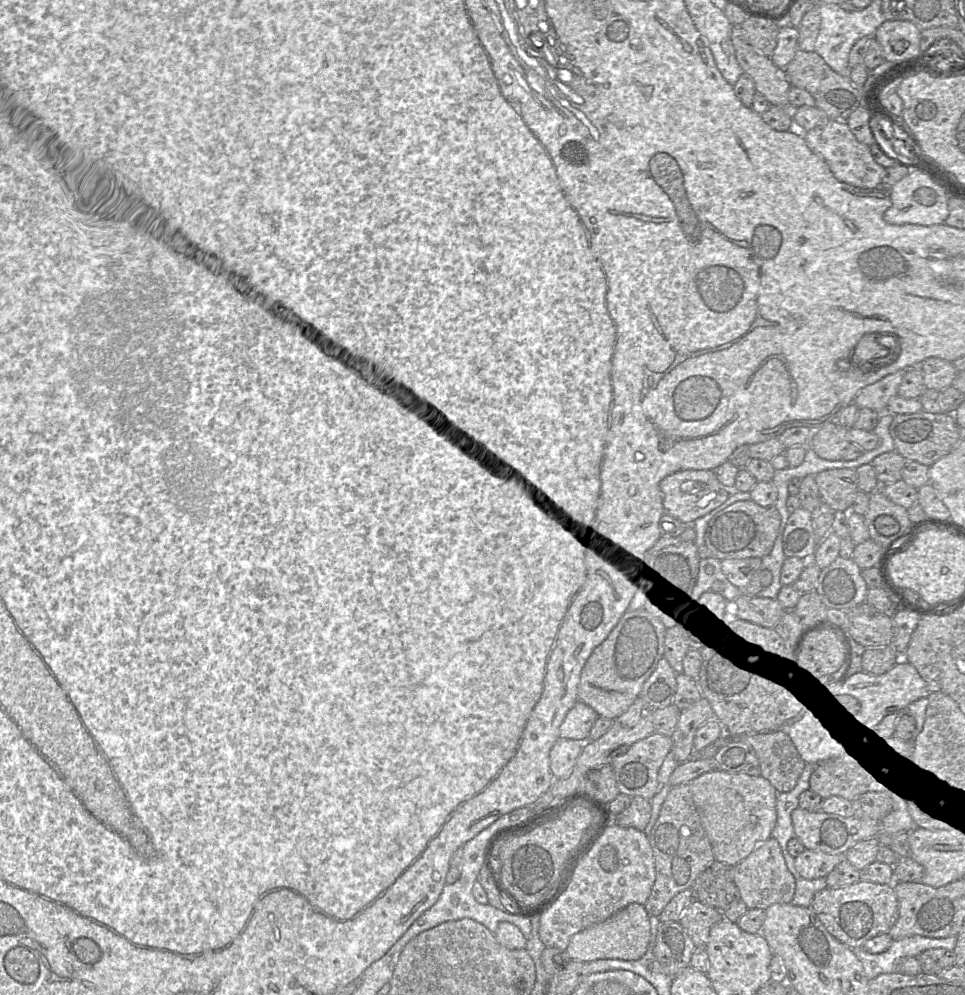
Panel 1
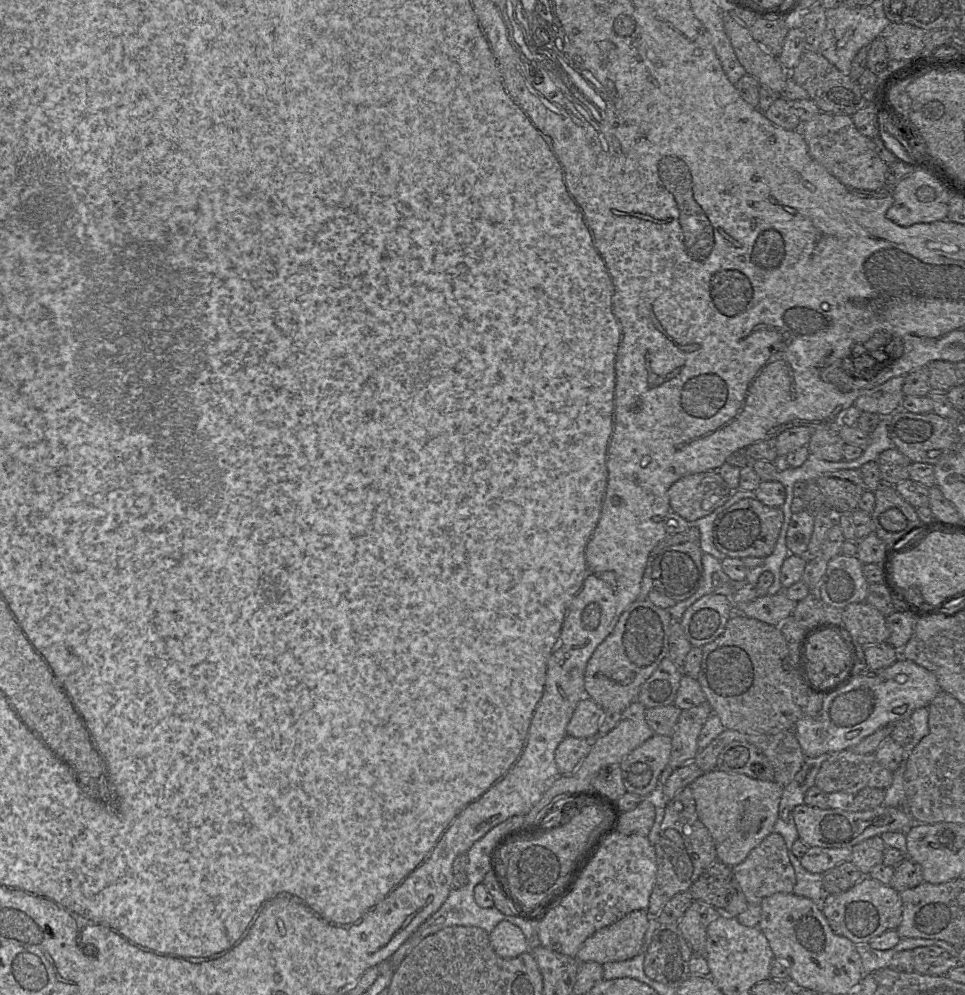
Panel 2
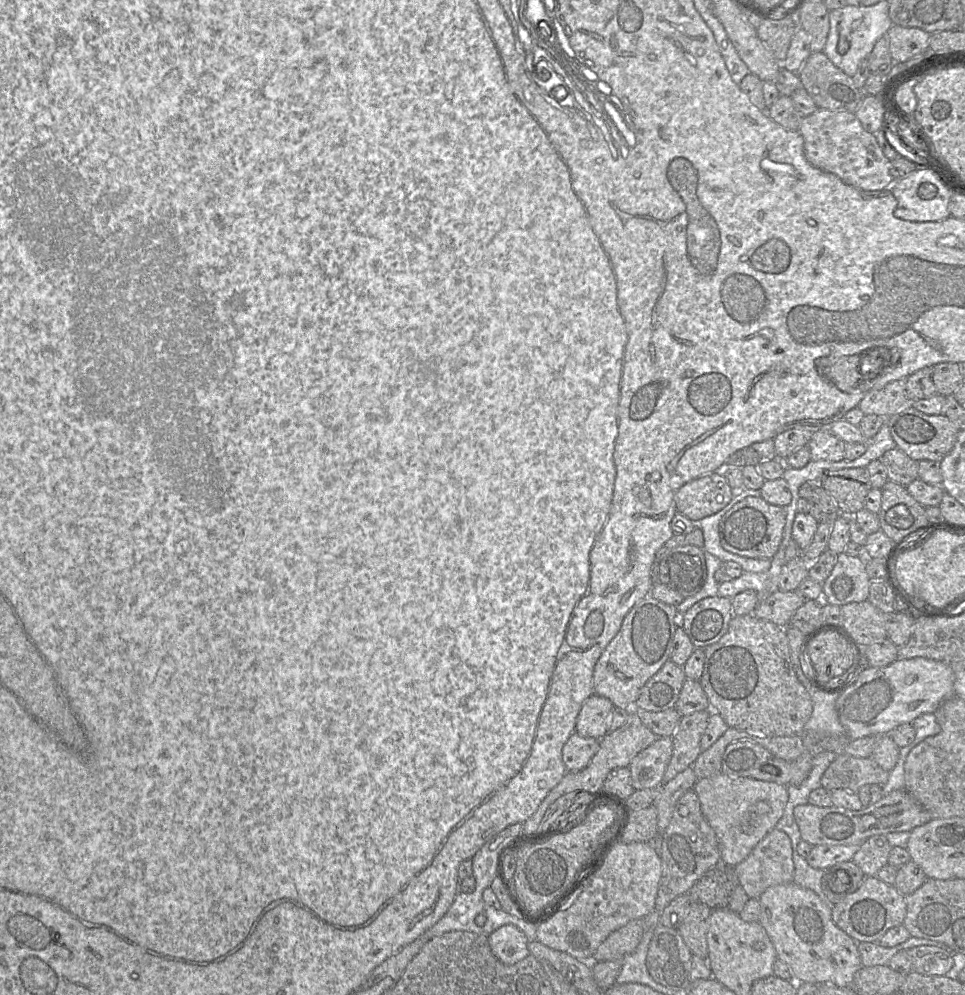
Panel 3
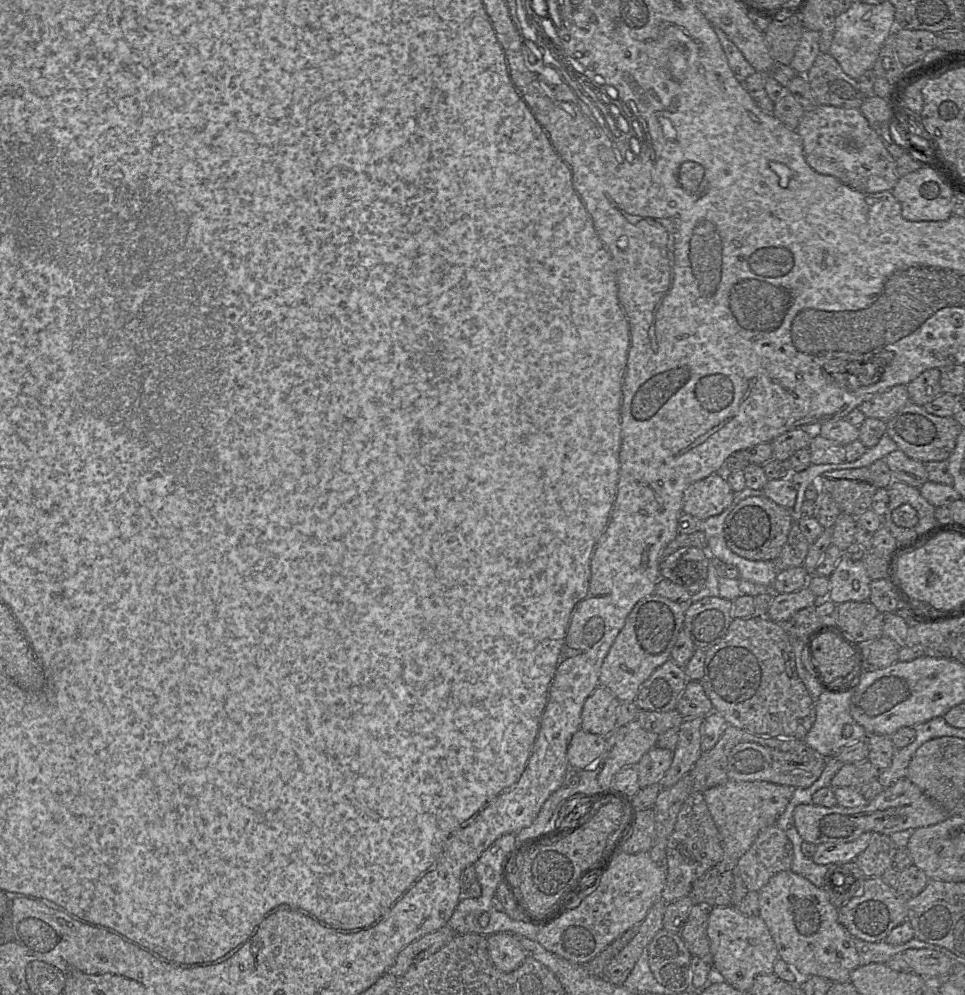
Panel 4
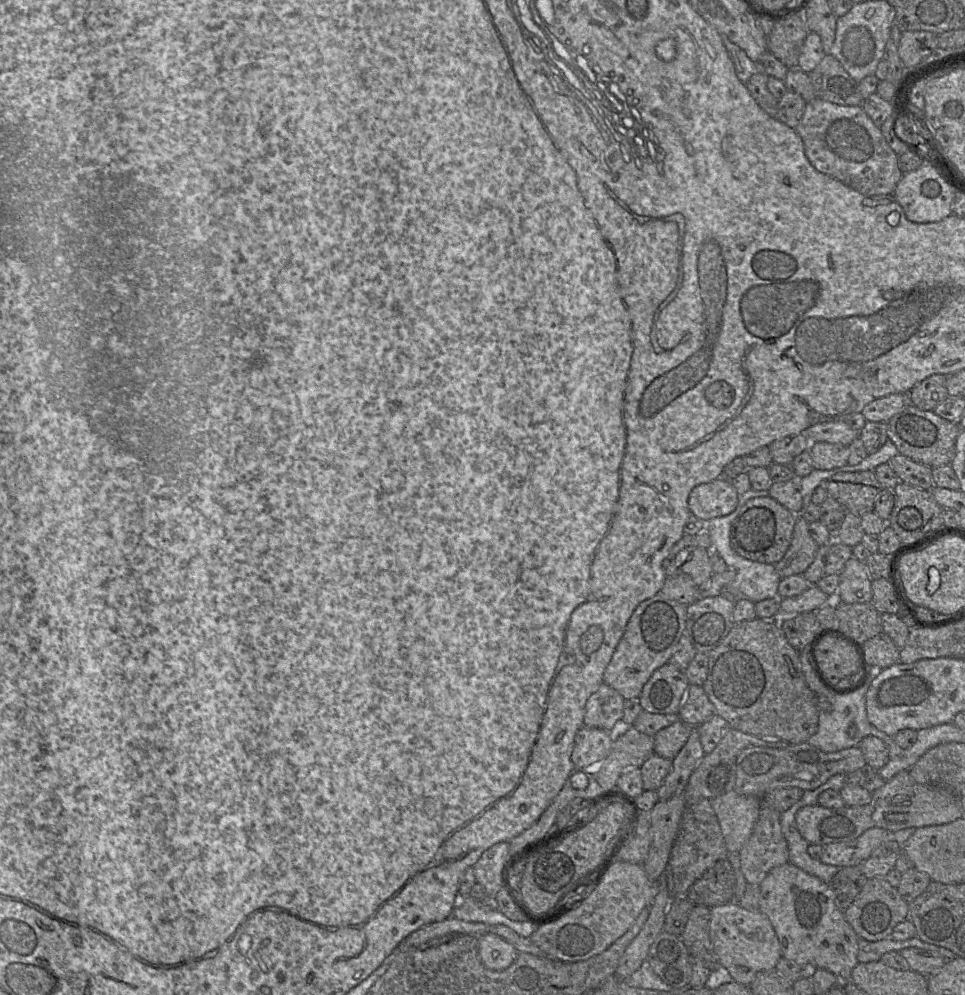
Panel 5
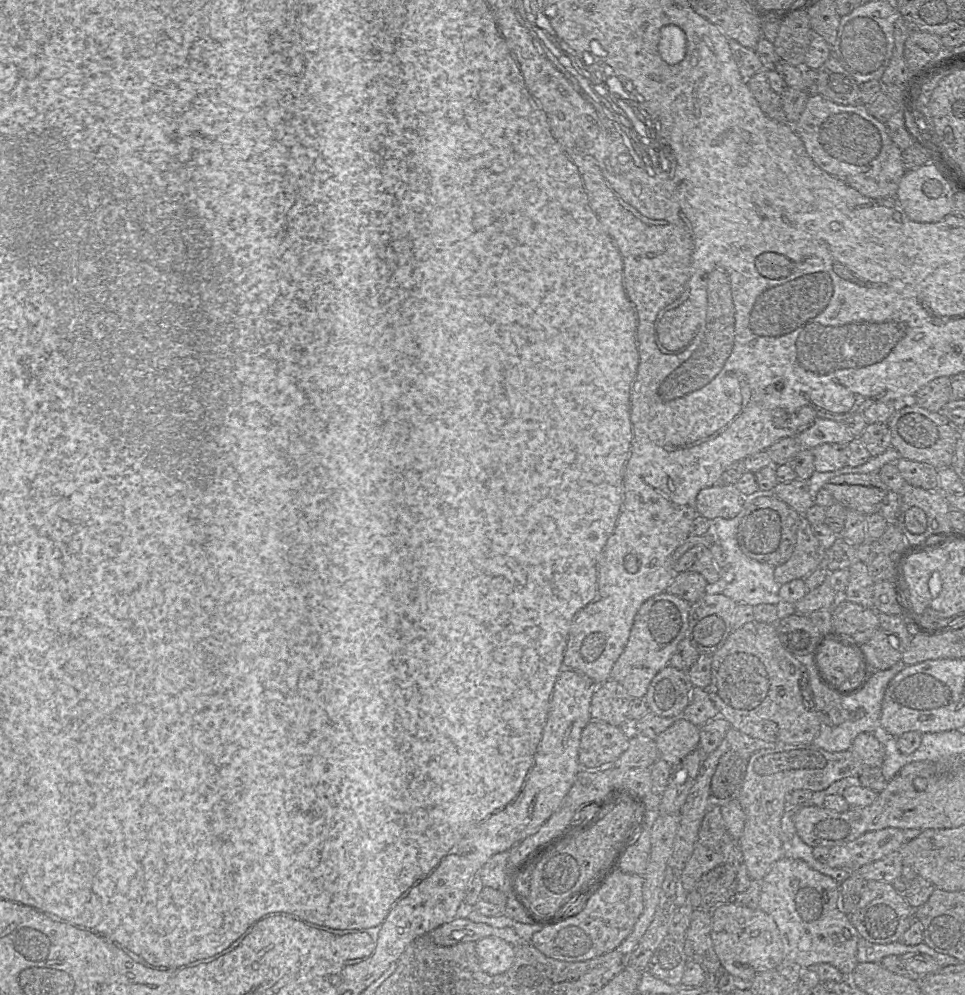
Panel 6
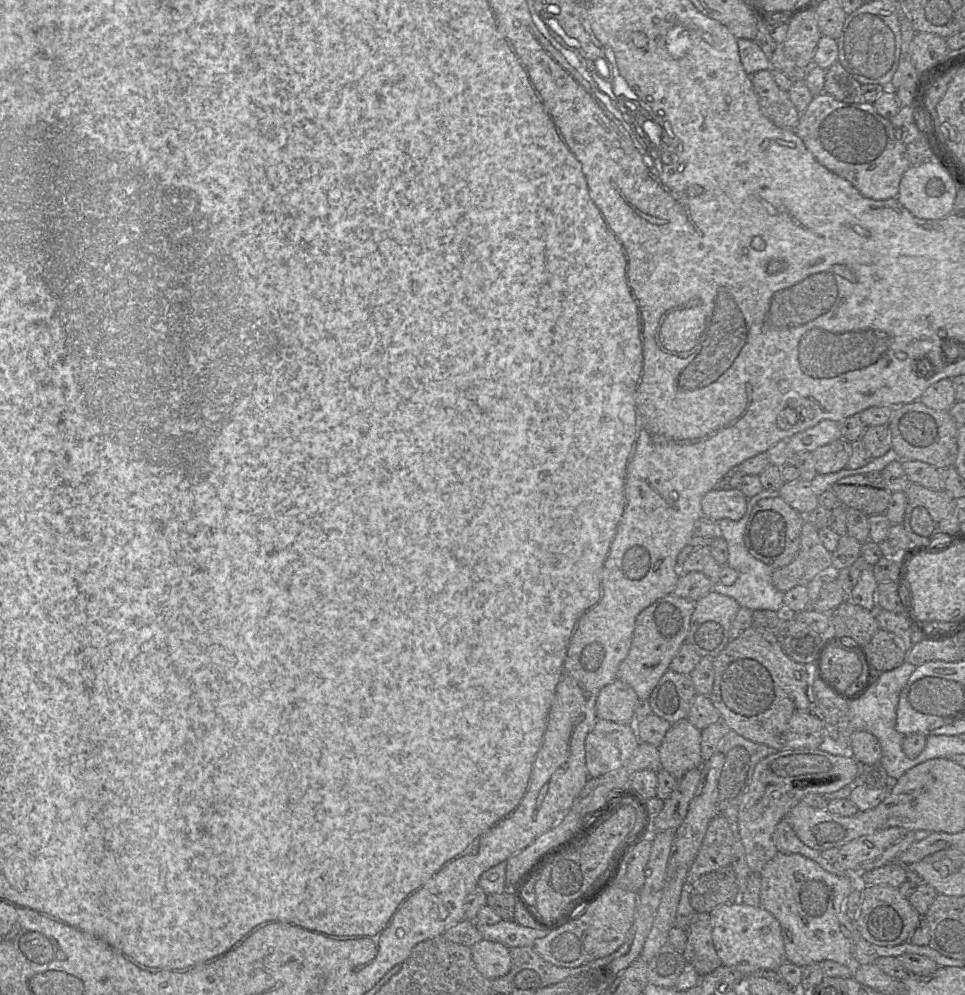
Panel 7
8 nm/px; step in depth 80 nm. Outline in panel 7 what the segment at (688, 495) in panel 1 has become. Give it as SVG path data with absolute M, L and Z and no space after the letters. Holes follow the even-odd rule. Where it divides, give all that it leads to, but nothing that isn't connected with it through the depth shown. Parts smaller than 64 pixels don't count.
M714 488L701 501L702 512L714 521L722 519L739 520L747 512L748 498L738 489Z

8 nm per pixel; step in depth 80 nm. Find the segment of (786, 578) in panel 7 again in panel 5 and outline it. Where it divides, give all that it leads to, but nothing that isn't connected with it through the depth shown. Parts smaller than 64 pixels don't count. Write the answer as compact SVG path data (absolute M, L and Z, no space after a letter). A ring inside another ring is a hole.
M798 515L791 544L784 557L774 564L777 574L781 578L796 574L803 575L813 562L818 547L810 535L809 522Z

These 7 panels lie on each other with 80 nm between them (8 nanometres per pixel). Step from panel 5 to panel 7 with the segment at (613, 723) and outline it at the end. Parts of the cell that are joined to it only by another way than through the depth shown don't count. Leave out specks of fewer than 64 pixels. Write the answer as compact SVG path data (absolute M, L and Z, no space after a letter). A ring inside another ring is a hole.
M622 680L604 686L595 703L598 719L617 724L632 724L635 721L635 708L639 698L634 689Z

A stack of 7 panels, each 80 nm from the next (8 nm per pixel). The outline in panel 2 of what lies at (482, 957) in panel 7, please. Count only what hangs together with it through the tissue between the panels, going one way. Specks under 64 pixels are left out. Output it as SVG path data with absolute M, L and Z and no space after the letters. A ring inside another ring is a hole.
M509 921L499 922L489 933L491 946L501 958L510 959L529 951L522 930Z

